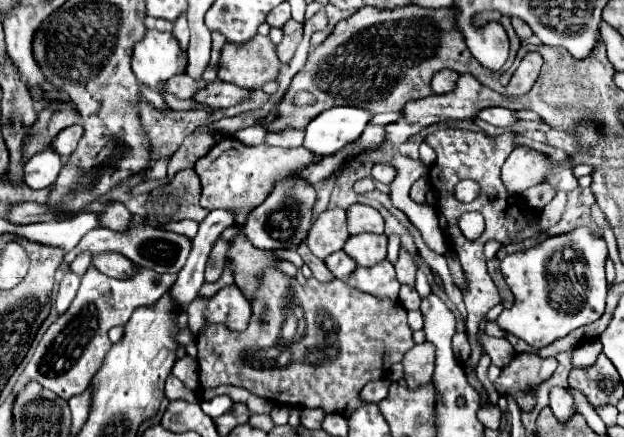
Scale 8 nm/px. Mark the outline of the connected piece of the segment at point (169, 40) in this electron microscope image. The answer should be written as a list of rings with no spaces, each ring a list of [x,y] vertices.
[[[149,29],[143,41],[135,45],[131,65],[139,83],[157,89],[171,77],[185,73],[187,53],[181,49],[173,33]]]

